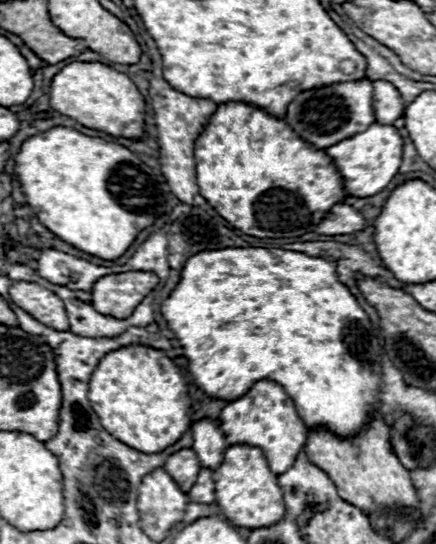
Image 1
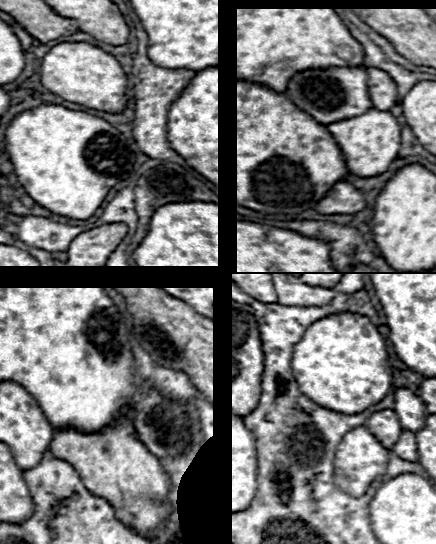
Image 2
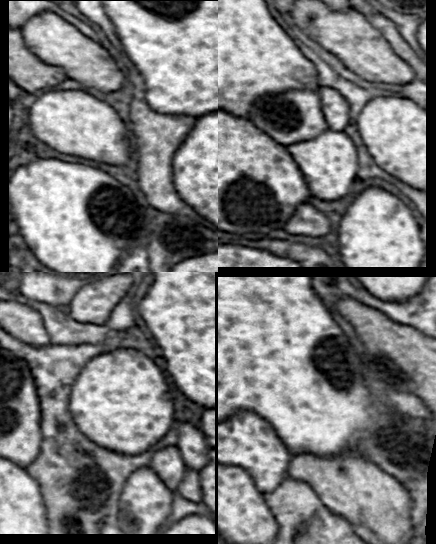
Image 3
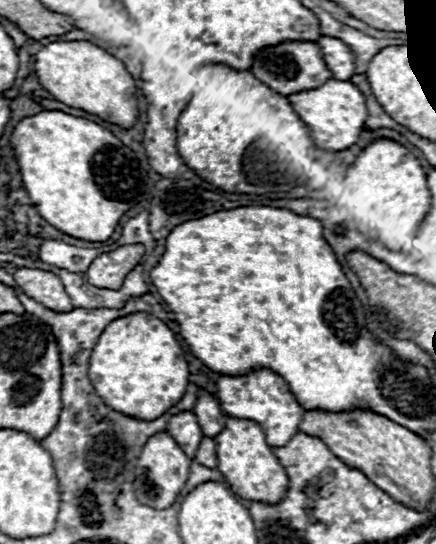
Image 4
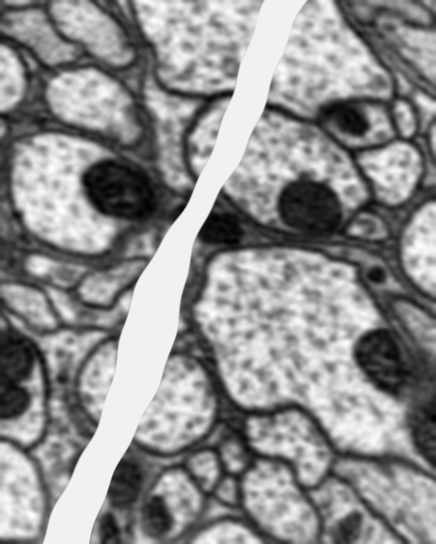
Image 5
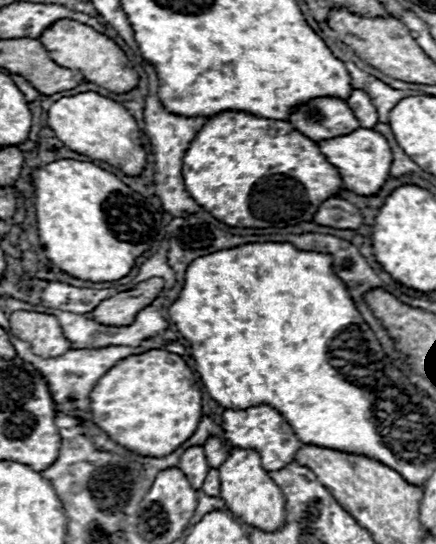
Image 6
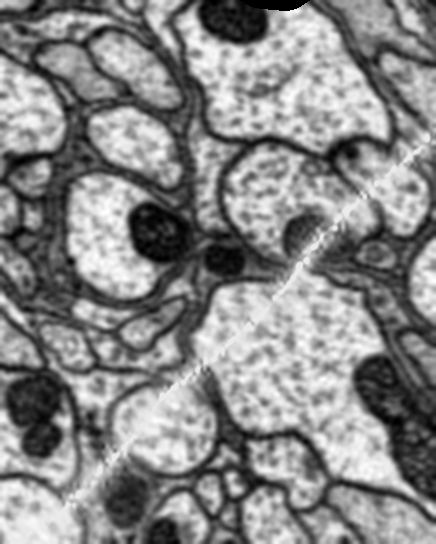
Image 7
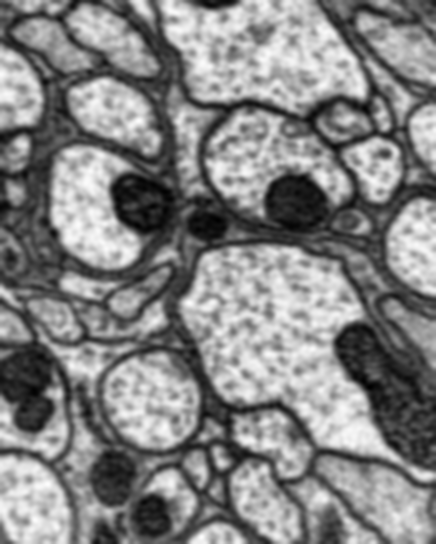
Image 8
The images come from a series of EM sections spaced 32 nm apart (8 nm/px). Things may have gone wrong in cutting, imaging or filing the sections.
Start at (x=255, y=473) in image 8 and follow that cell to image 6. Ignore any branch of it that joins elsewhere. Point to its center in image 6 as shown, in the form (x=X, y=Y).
(x=248, y=490)

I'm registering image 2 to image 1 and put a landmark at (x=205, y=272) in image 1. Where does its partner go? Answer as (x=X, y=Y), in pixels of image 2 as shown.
(x=172, y=222)

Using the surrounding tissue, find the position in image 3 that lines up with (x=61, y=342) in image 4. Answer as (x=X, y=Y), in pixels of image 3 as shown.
(x=39, y=379)

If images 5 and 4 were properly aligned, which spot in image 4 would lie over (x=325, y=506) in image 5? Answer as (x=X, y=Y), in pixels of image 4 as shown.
(x=294, y=465)

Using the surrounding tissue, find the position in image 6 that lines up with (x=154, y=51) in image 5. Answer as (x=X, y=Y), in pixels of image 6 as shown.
(x=154, y=71)

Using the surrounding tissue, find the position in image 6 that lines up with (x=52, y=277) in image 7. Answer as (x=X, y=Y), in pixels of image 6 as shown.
(x=25, y=266)

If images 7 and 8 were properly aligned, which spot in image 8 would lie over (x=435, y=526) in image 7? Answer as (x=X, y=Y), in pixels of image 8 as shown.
(x=422, y=490)

